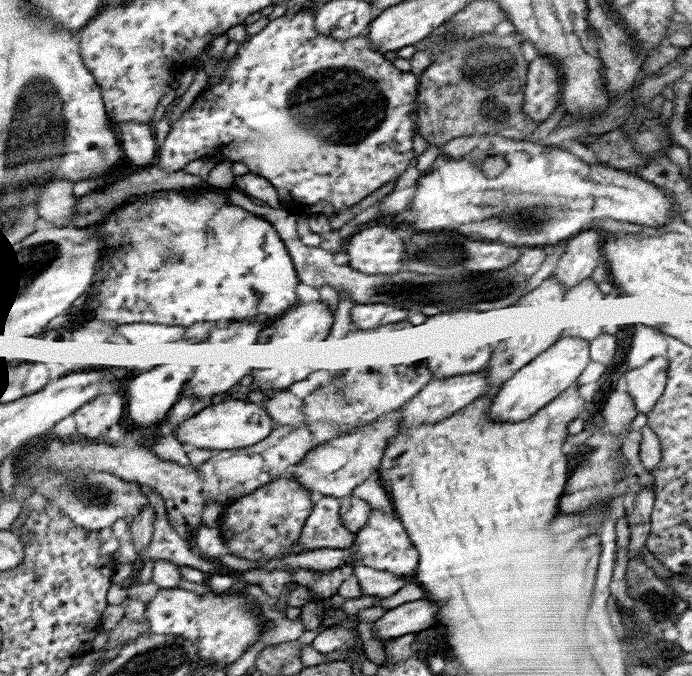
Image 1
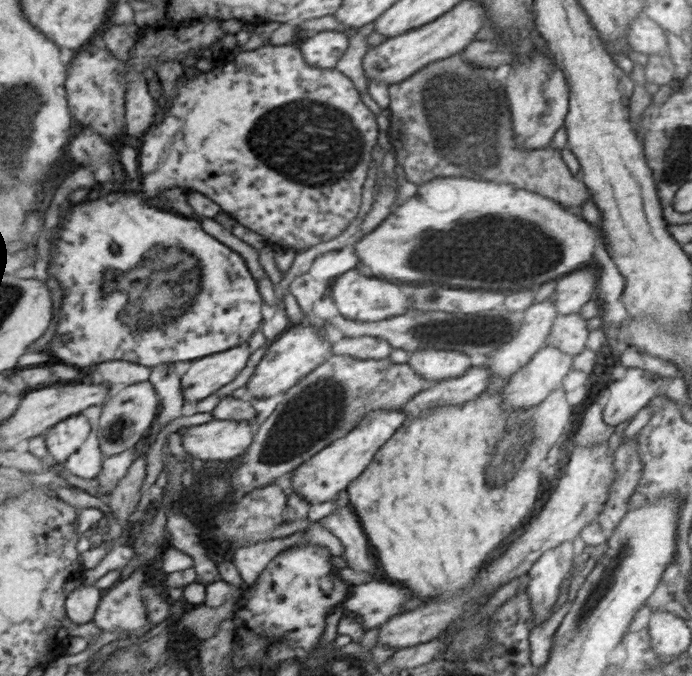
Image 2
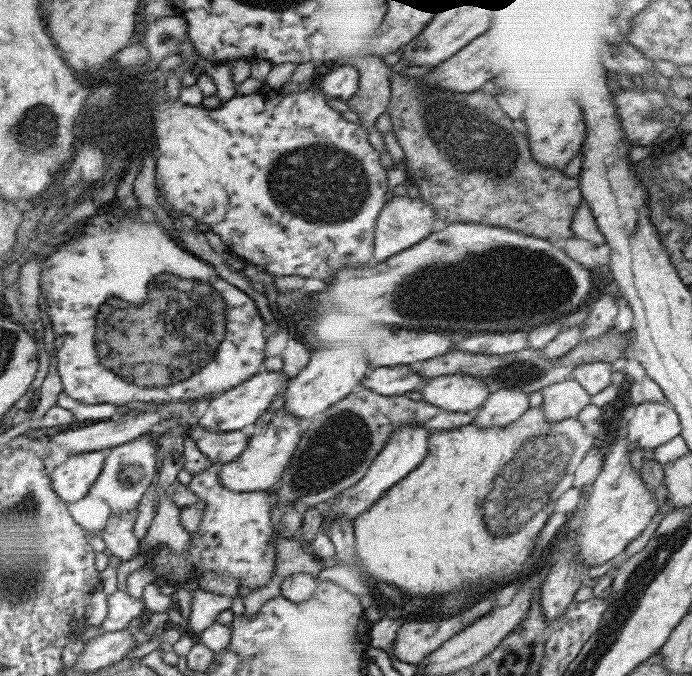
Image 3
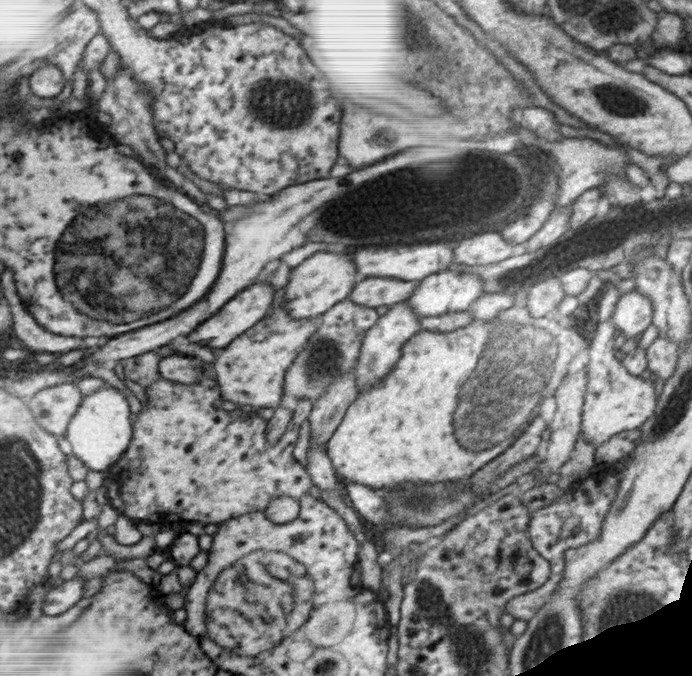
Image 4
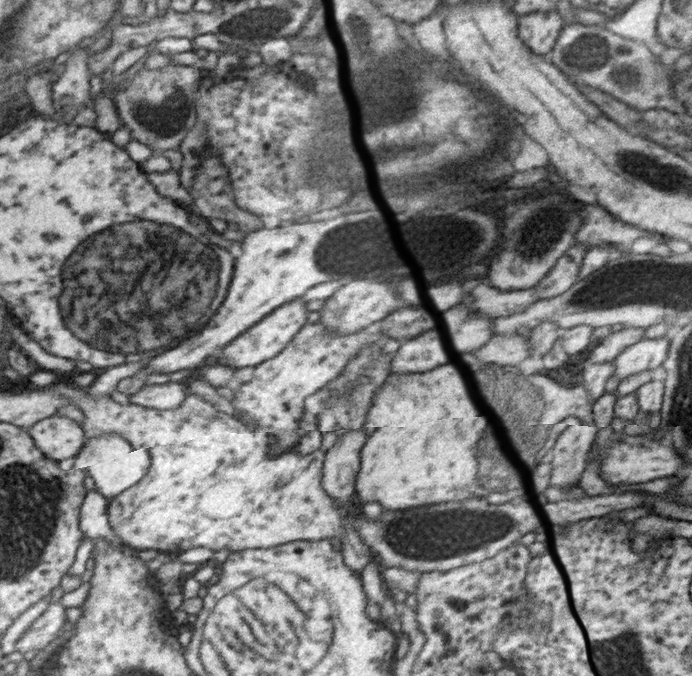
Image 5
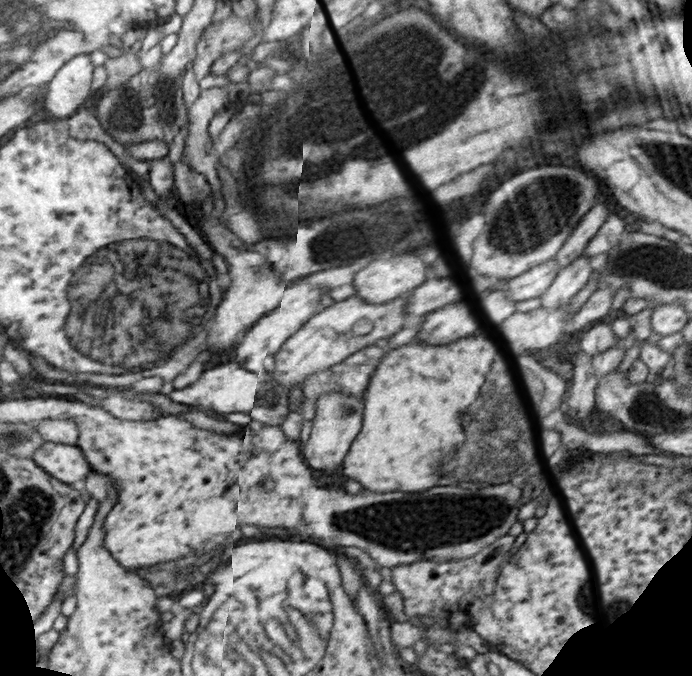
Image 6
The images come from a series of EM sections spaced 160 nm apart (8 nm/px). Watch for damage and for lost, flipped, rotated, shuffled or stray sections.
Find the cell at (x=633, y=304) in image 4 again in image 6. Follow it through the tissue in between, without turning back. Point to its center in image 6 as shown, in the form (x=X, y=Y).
(x=666, y=319)

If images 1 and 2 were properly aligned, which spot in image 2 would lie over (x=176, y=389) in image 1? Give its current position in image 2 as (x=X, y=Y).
(x=149, y=407)

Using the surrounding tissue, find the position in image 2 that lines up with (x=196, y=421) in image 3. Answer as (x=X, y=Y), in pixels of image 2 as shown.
(x=183, y=380)

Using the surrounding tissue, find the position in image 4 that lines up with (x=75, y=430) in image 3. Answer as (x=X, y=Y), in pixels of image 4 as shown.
(x=52, y=364)

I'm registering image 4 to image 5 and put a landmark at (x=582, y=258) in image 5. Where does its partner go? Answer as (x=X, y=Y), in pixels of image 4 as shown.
(x=583, y=200)

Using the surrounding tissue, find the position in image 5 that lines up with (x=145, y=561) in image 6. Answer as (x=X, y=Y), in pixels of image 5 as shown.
(x=152, y=544)

